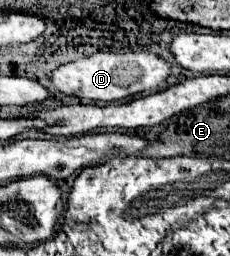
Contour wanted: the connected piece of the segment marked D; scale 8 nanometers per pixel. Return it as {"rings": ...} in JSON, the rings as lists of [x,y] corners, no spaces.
{"rings":[[[97,52],[93,56],[79,58],[75,62],[57,68],[51,74],[51,80],[55,88],[61,90],[63,94],[71,94],[87,100],[113,102],[113,100],[125,100],[131,96],[147,94],[159,88],[169,74],[171,74],[171,64],[153,52],[129,52],[129,54]]]}

